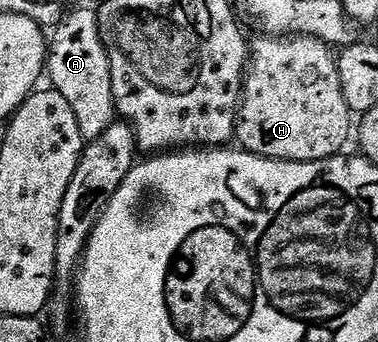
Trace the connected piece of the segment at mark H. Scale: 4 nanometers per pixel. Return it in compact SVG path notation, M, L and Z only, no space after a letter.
M296 34L293 36L258 36L253 39L250 52L250 61L246 71L246 80L242 84L242 101L238 103L238 125L236 127L236 142L243 150L256 156L264 156L272 160L284 160L285 162L311 162L312 160L324 160L333 158L335 154L343 153L347 148L346 141L351 141L352 126L350 130L350 118L352 112L342 95L340 88L340 72L335 51L324 45L319 38L311 38L308 34Z

